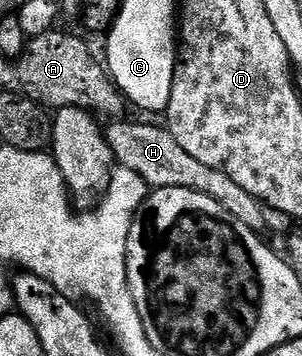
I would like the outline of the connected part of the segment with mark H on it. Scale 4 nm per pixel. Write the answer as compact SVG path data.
M121 124L118 128L108 129L107 135L114 161L120 167L135 170L135 174L139 174L139 178L143 178L152 189L193 189L196 192L207 194L209 198L220 202L223 210L231 214L231 218L243 222L243 226L247 226L253 232L262 231L261 227L265 224L267 212L261 201L255 199L241 186L236 185L227 174L196 161L183 146L179 145L179 142L176 142L168 127L155 124Z

